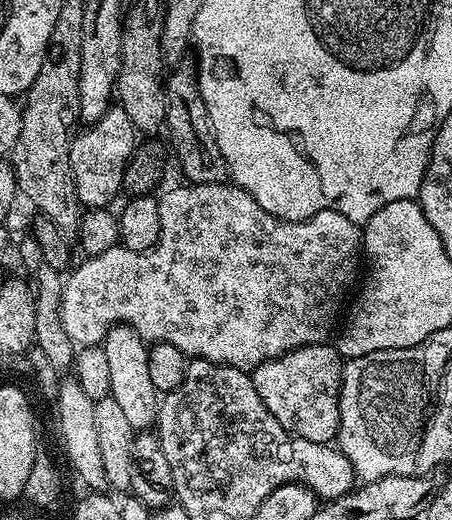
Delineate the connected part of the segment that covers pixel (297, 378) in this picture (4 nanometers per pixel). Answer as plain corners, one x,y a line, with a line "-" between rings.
333,343
309,344
293,348
275,360
253,369
252,379
260,402
294,436
308,438
308,442
330,444
338,435
340,406
338,395
342,389
343,359

